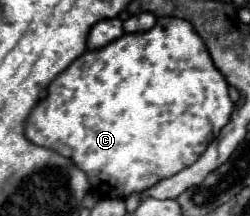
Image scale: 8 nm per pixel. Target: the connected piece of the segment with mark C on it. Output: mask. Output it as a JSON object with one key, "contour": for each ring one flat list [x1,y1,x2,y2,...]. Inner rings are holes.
{"contour":[[163,17,157,21,157,25,145,33,125,33,121,39,115,39,113,43,109,43,103,49,97,51,85,51,85,55,81,55,79,59,75,59,63,73,59,73,49,87,57,87,57,99,55,99,55,89,49,89,49,95,37,103,37,107,33,109,33,113,27,119,27,137,29,141,33,141,35,145,43,145,43,147,51,147,55,151,59,151,61,155,73,159,77,163,79,169,83,169,89,177,91,183,91,191,99,197,99,199,111,199,111,197,121,197,125,199,129,193,135,191,145,191,149,187,153,187,157,181,167,179,175,173,179,173,181,169,189,167,191,163,195,163,199,159,199,155,207,149,207,145,211,143,213,137,219,135,221,127,227,125,231,113,233,113,233,101,229,99,229,91,227,91,227,81,225,77,219,73,219,69,213,65,211,55,207,51,207,47,203,45,201,37,193,31,193,27,183,21,183,19,175,19,175,17]]}

